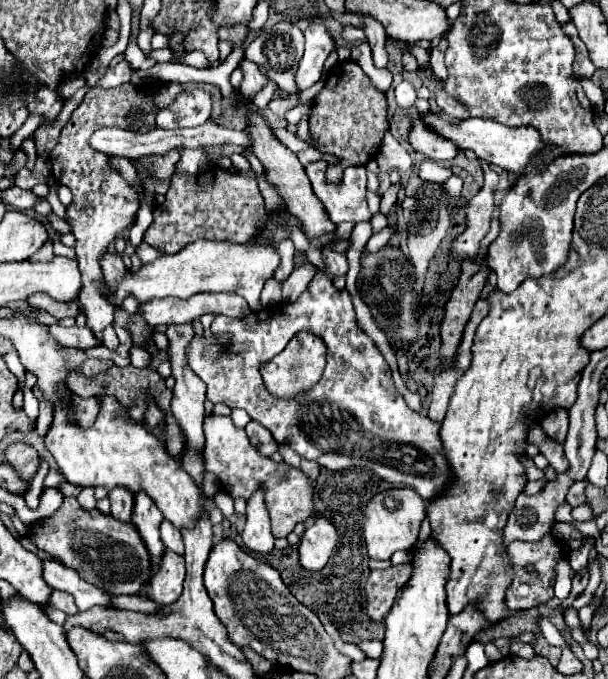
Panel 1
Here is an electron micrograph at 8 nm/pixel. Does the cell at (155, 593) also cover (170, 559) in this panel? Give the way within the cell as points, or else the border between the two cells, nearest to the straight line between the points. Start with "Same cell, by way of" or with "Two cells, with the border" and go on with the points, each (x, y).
Same cell, by way of (156, 588), (171, 576)

